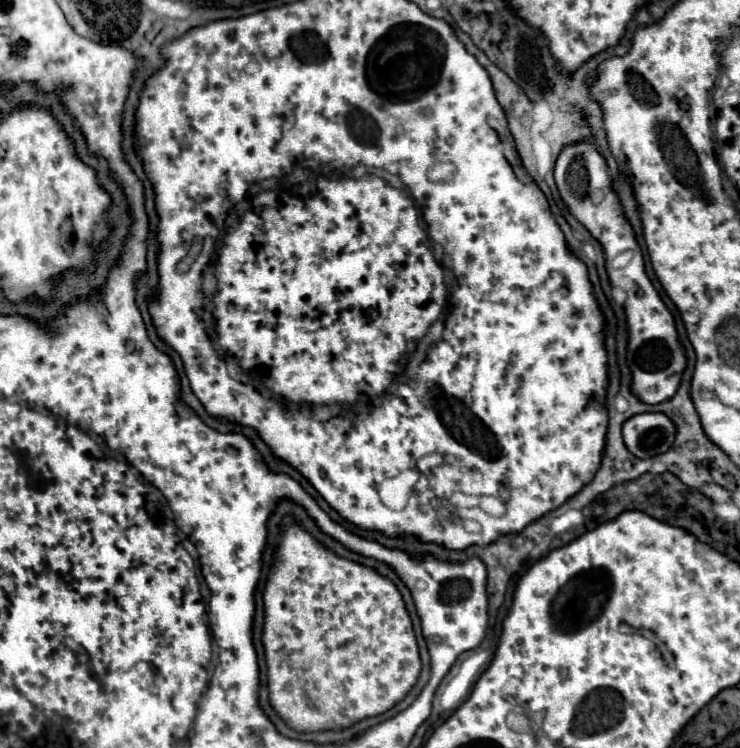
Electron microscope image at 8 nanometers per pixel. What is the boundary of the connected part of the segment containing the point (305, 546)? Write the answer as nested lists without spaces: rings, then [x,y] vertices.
[[[285,520],[279,534],[281,540],[273,554],[263,590],[263,648],[269,678],[269,704],[295,732],[345,730],[359,720],[387,712],[407,696],[421,672],[419,646],[401,592],[389,578],[373,568],[327,550],[305,528],[291,520]]]

